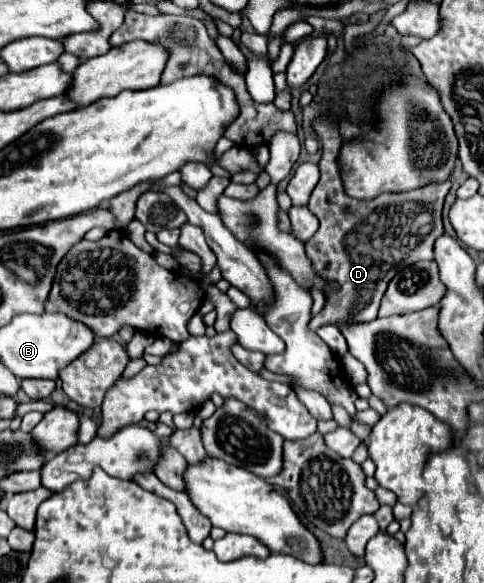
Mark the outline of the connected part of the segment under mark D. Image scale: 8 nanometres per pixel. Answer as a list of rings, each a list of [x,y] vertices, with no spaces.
[[[328,114],[316,116],[312,128],[322,140],[322,158],[318,164],[320,180],[310,196],[308,208],[320,220],[320,228],[306,244],[306,254],[314,272],[326,282],[336,282],[340,290],[326,298],[324,308],[312,318],[310,330],[318,330],[324,324],[340,328],[344,324],[370,322],[378,316],[380,300],[394,274],[410,264],[434,258],[434,242],[444,234],[442,204],[452,184],[446,180],[412,192],[380,194],[376,200],[350,198],[344,192],[336,164],[342,146],[336,120]]]

